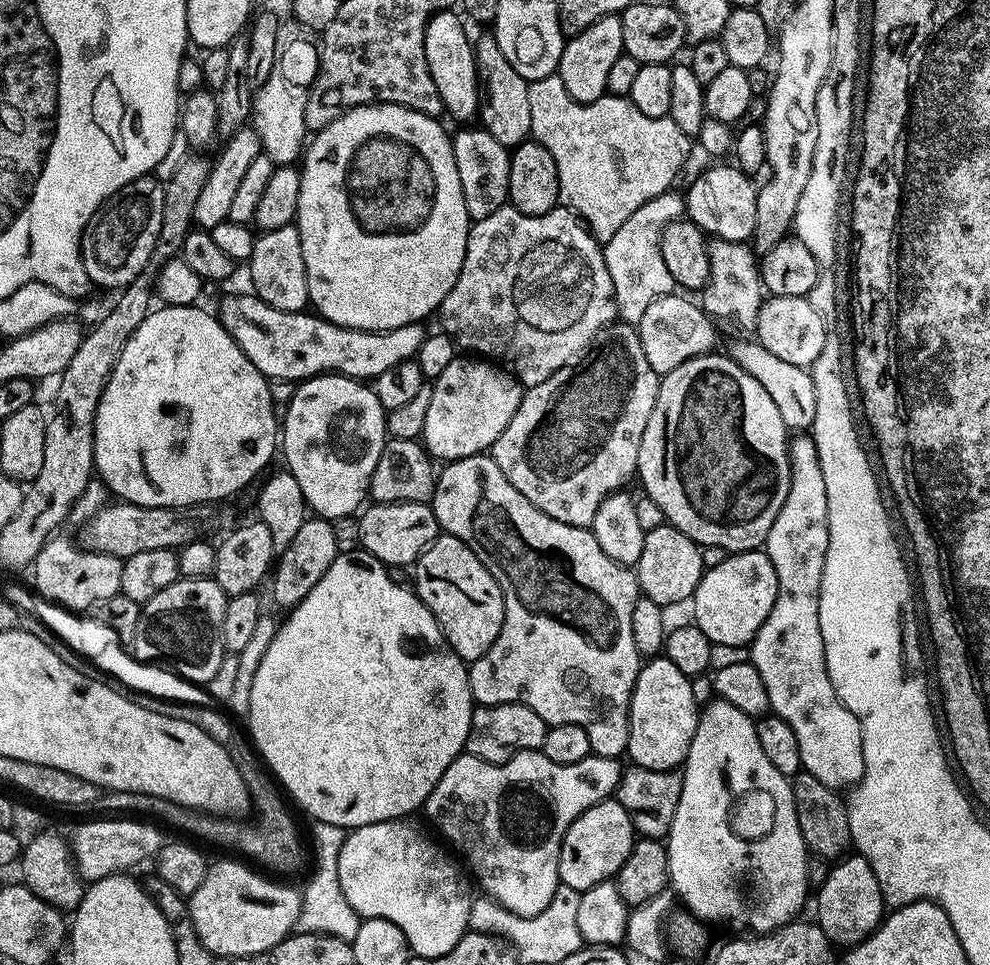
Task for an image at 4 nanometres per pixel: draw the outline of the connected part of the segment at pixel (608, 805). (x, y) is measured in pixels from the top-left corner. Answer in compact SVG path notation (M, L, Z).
M609 798L590 806L582 814L578 814L578 818L574 818L574 822L562 838L562 850L558 854L558 874L561 885L582 893L600 880L613 879L616 871L622 866L622 862L626 862L626 858L632 853L637 839L638 833L632 826L632 815L615 798Z

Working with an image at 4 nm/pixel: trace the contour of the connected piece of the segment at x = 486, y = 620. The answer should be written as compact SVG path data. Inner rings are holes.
M440 534L421 552L414 571L415 594L434 614L448 644L465 662L482 658L498 638L504 621L504 595L490 570L458 538Z

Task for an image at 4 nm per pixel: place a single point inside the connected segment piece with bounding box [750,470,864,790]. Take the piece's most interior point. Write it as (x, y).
(788, 651)

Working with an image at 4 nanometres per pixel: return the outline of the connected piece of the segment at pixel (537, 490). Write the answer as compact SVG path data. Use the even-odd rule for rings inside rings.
M623 322L607 324L602 330L598 330L596 336L591 337L590 343L592 345L588 348L588 356L592 359L592 365L582 369L581 372L575 372L575 367L572 366L560 368L554 374L550 374L550 378L546 378L546 382L531 385L523 393L517 412L510 418L510 422L502 430L501 436L490 447L492 461L496 463L498 470L502 470L502 474L506 474L510 486L514 486L514 490L518 490L518 494L530 498L530 502L534 502L534 506L538 506L538 510L542 510L542 514L550 514L550 518L554 518L558 522L566 522L570 526L579 528L591 526L598 506L606 497L612 495L613 492L621 491L628 486L624 484L630 483L631 480L633 483L634 477L637 475L638 446L642 442L642 434L646 434L646 422L650 422L650 414L654 414L654 402L658 402L658 390L662 379L661 373L656 372L654 366L650 366L650 362L646 358L646 350L642 350L637 325Z

